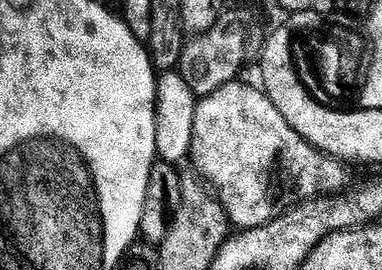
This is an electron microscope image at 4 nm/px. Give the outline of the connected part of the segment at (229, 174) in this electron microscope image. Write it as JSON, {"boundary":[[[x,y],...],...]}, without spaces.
{"boundary":[[[240,83],[222,86],[197,103],[191,151],[195,167],[218,191],[229,221],[240,230],[257,228],[307,200],[343,193],[349,187],[347,167],[306,142],[278,114],[267,92]]]}

